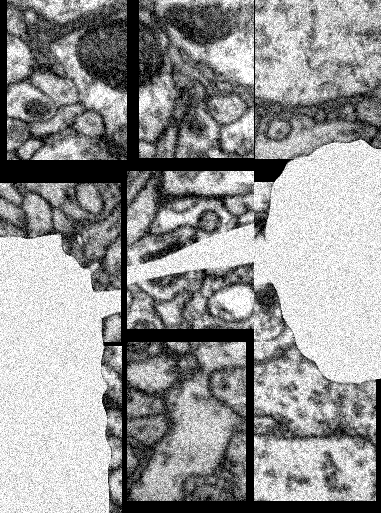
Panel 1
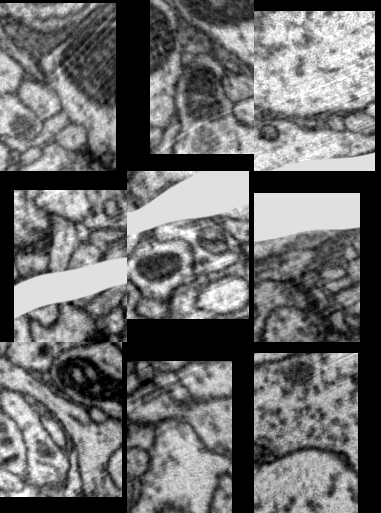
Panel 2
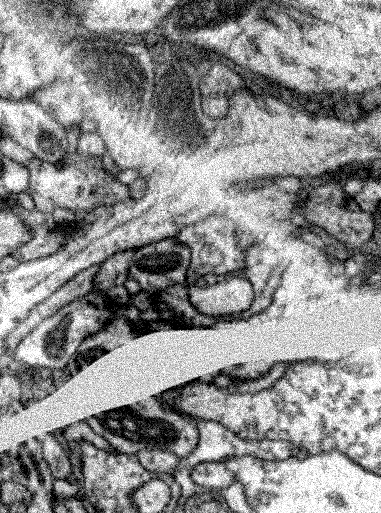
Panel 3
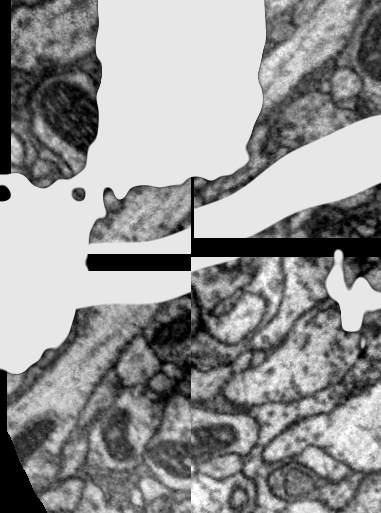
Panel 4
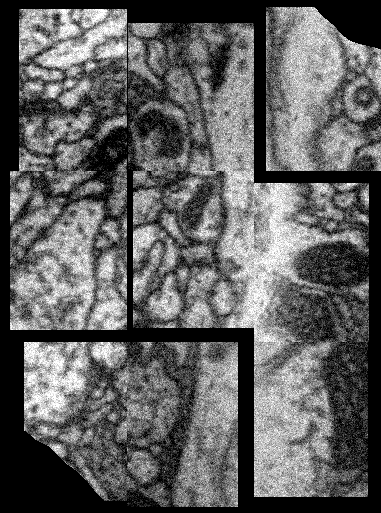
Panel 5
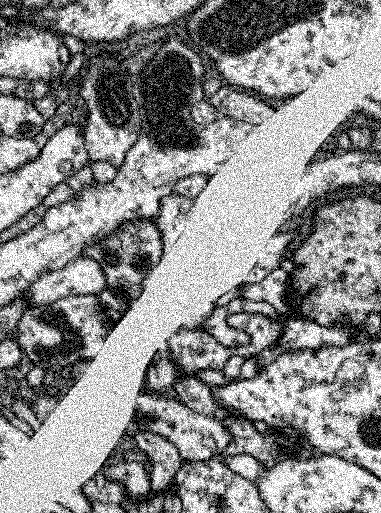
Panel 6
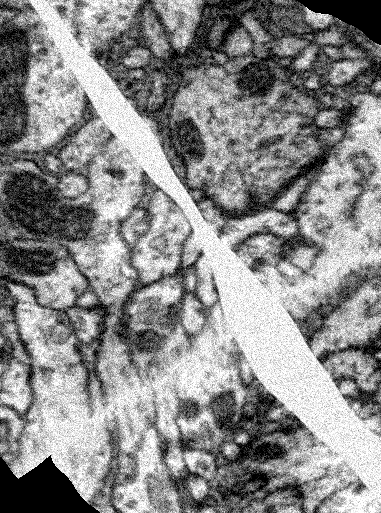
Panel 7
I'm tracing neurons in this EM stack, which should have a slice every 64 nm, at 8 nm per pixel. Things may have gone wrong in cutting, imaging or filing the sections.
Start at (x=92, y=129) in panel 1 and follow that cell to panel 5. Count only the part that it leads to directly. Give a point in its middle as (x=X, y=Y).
(x=344, y=201)

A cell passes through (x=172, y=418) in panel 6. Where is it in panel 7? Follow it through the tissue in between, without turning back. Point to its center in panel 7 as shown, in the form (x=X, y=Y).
(x=359, y=321)

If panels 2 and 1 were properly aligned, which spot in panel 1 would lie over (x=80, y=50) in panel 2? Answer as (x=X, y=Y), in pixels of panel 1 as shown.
(x=98, y=38)

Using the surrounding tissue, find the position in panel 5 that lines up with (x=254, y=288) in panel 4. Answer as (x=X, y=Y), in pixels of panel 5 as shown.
(x=147, y=283)

